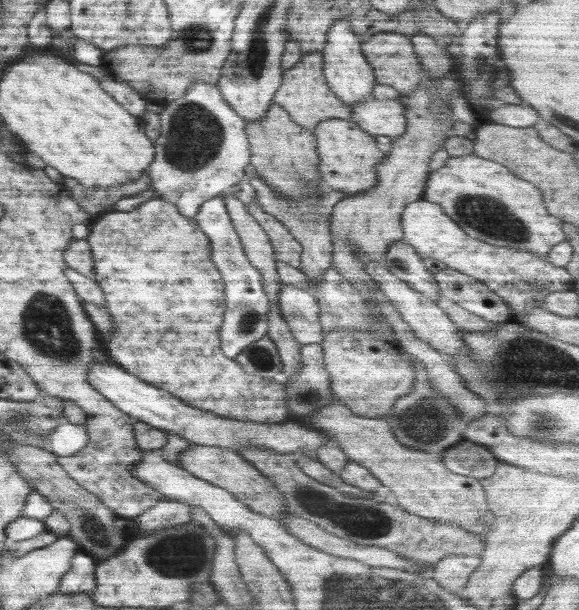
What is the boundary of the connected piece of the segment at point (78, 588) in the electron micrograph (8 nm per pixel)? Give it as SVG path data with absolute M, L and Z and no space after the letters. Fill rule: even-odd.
M80 550L73 556L71 569L61 578L58 591L62 594L90 592L95 586L98 560Z

